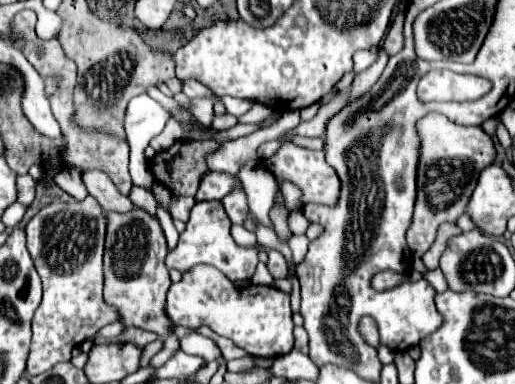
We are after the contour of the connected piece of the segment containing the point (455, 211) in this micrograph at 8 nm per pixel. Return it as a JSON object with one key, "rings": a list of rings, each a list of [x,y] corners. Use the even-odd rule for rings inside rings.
{"rings":[[[428,113],[418,121],[418,135],[422,141],[422,155],[418,165],[418,197],[414,209],[414,223],[408,229],[408,247],[414,257],[422,257],[444,221],[456,221],[470,201],[478,183],[478,175],[494,163],[496,149],[490,135],[482,127],[466,127],[452,123],[440,113]]]}

